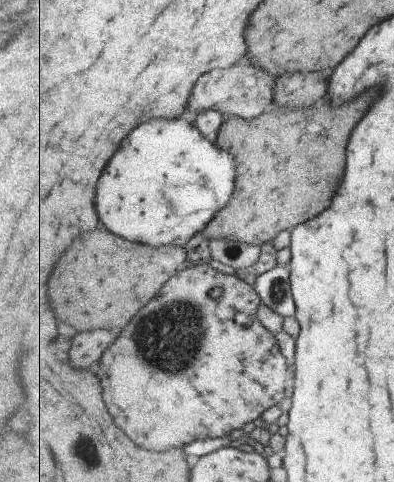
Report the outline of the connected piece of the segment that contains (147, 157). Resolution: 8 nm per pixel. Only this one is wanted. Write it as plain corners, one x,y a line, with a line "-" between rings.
155,118
137,126
137,130
125,138
121,150
113,156
113,162
105,168
105,174
101,176
101,190
97,192
97,212
101,214
103,224
123,238
153,246
183,244
197,232
205,230
217,210
229,204
235,186
237,160
216,142
211,142
195,122
188,118

